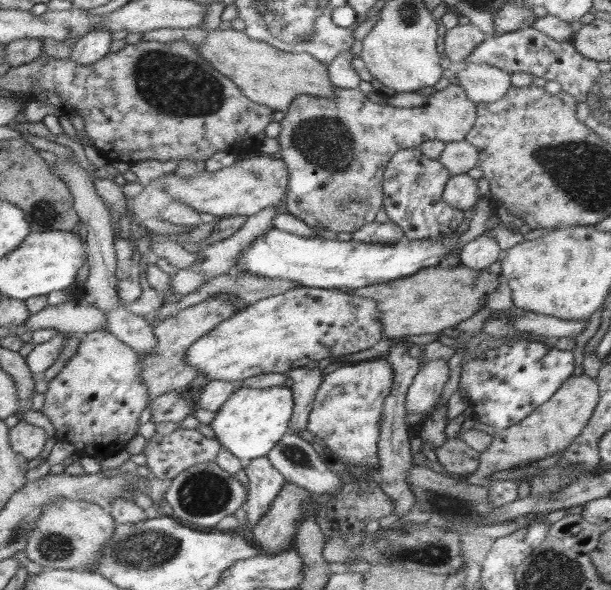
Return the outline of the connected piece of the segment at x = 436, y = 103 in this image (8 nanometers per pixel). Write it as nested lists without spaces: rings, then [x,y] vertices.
[[[449,84],[443,90],[436,91],[432,96],[430,96],[429,102],[425,105],[415,108],[401,108],[393,105],[383,105],[373,102],[367,97],[365,93],[359,89],[359,87],[354,89],[342,89],[339,87],[334,87],[335,95],[337,98],[321,98],[317,96],[311,96],[309,94],[301,94],[297,96],[285,112],[285,117],[281,120],[281,133],[276,138],[279,144],[279,151],[281,153],[281,158],[285,162],[288,169],[288,189],[286,198],[283,201],[282,211],[290,213],[297,219],[303,221],[307,226],[317,230],[318,228],[324,228],[327,230],[333,230],[333,232],[349,232],[352,233],[355,230],[363,227],[363,225],[375,221],[376,215],[383,208],[383,174],[397,152],[404,149],[418,149],[421,147],[423,142],[426,140],[440,140],[443,143],[449,142],[460,142],[460,140],[465,140],[466,135],[471,130],[471,127],[476,121],[476,104],[471,102],[465,94],[465,90],[461,85]]]

